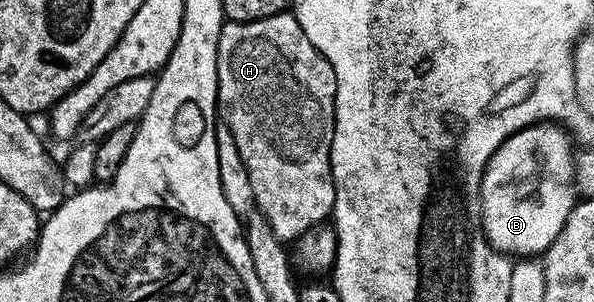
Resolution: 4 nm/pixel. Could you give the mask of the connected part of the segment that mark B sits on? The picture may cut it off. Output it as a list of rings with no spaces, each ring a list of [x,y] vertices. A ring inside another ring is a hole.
[[[537,124],[519,130],[494,152],[480,181],[480,212],[484,234],[500,253],[509,256],[536,256],[550,248],[562,232],[578,201],[578,158],[572,154],[574,138],[560,124]]]

